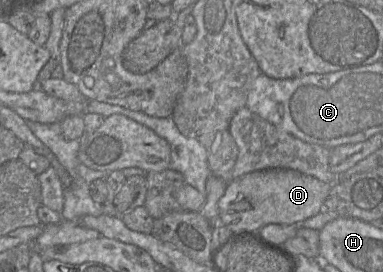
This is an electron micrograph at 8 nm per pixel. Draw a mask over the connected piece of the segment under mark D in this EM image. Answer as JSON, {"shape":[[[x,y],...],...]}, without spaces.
{"shape":[[[291,169],[254,171],[227,184],[218,202],[218,222],[231,231],[260,230],[268,224],[300,224],[324,209],[331,188],[329,183]]]}

